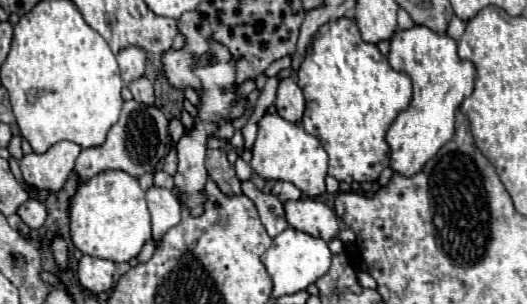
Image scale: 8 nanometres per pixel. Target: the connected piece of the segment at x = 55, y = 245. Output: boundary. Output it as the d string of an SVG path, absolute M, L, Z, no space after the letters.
M54 234L52 240L50 240L50 252L56 260L56 266L60 272L66 272L68 270L68 242L64 240L64 236L60 234Z

